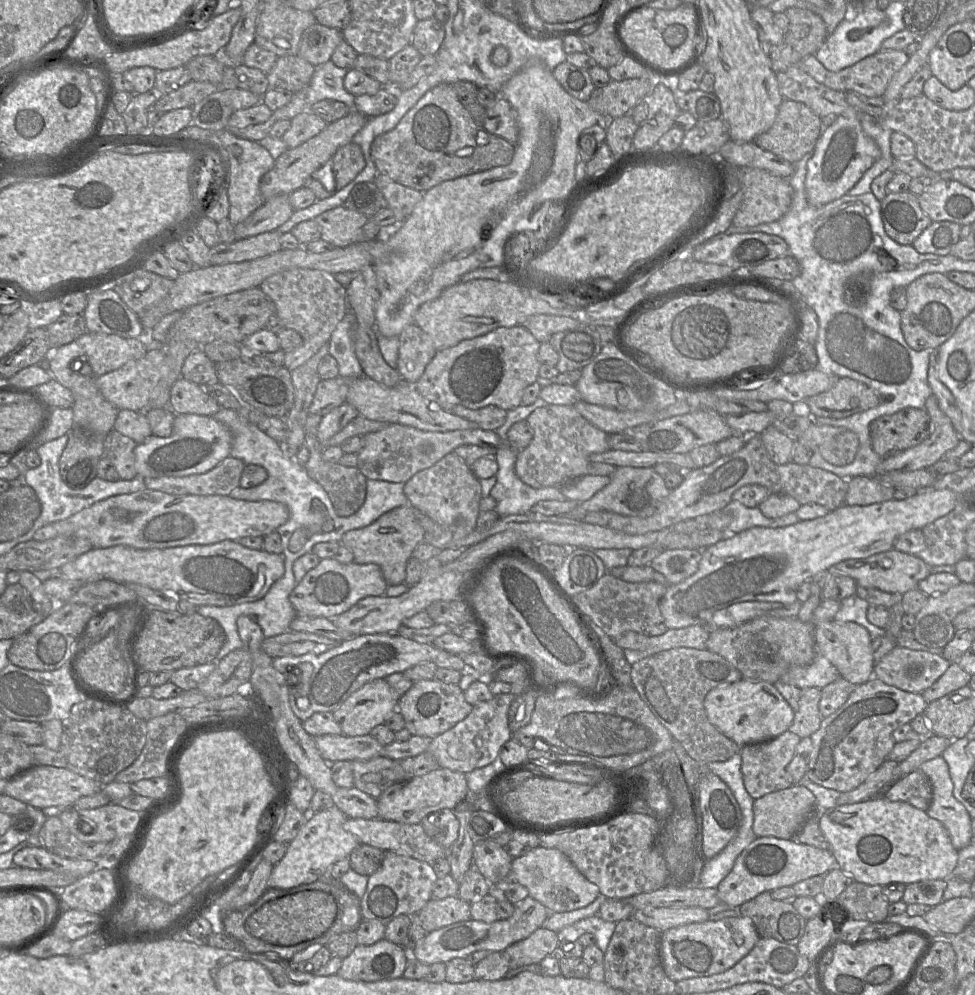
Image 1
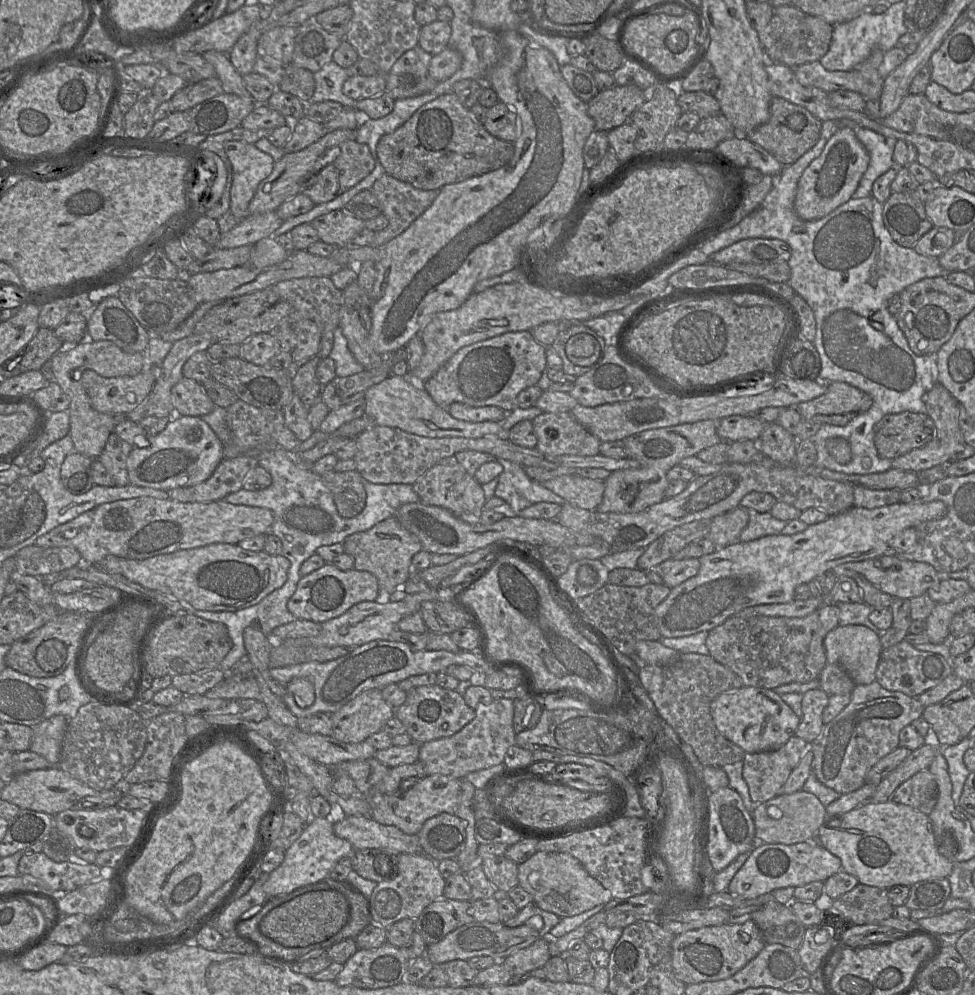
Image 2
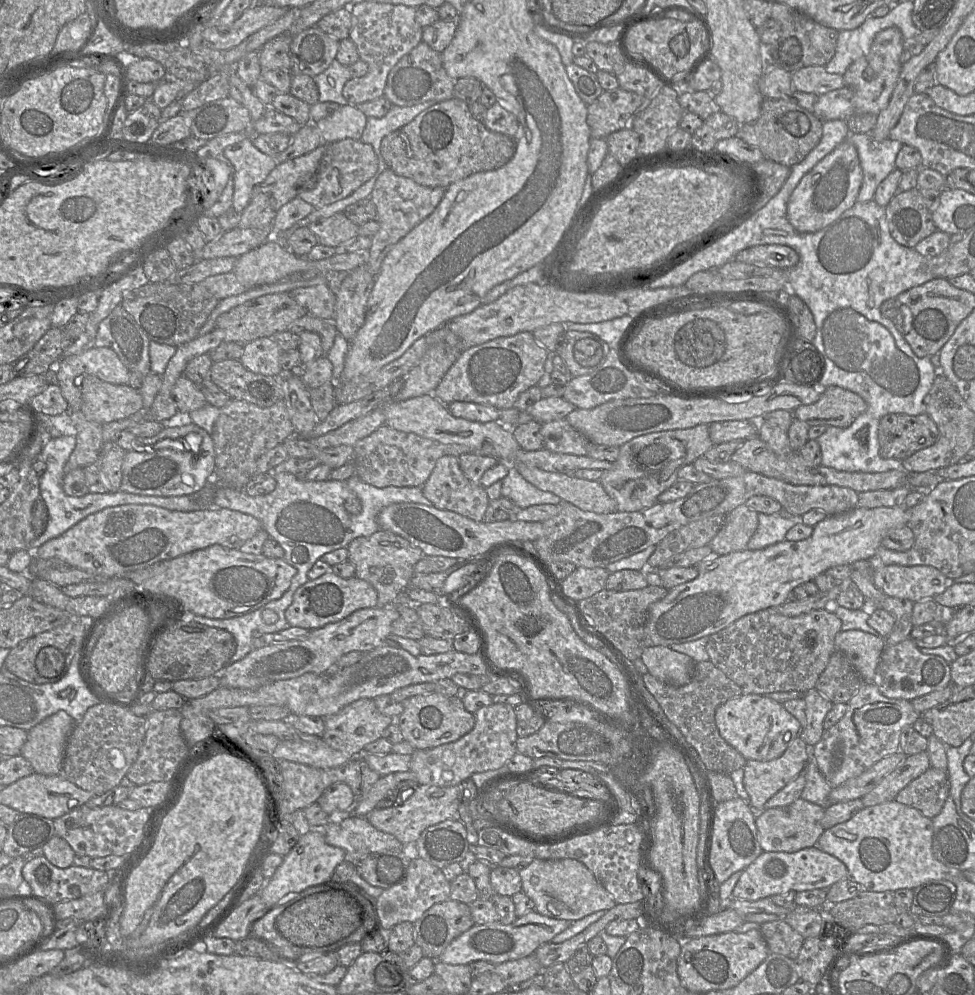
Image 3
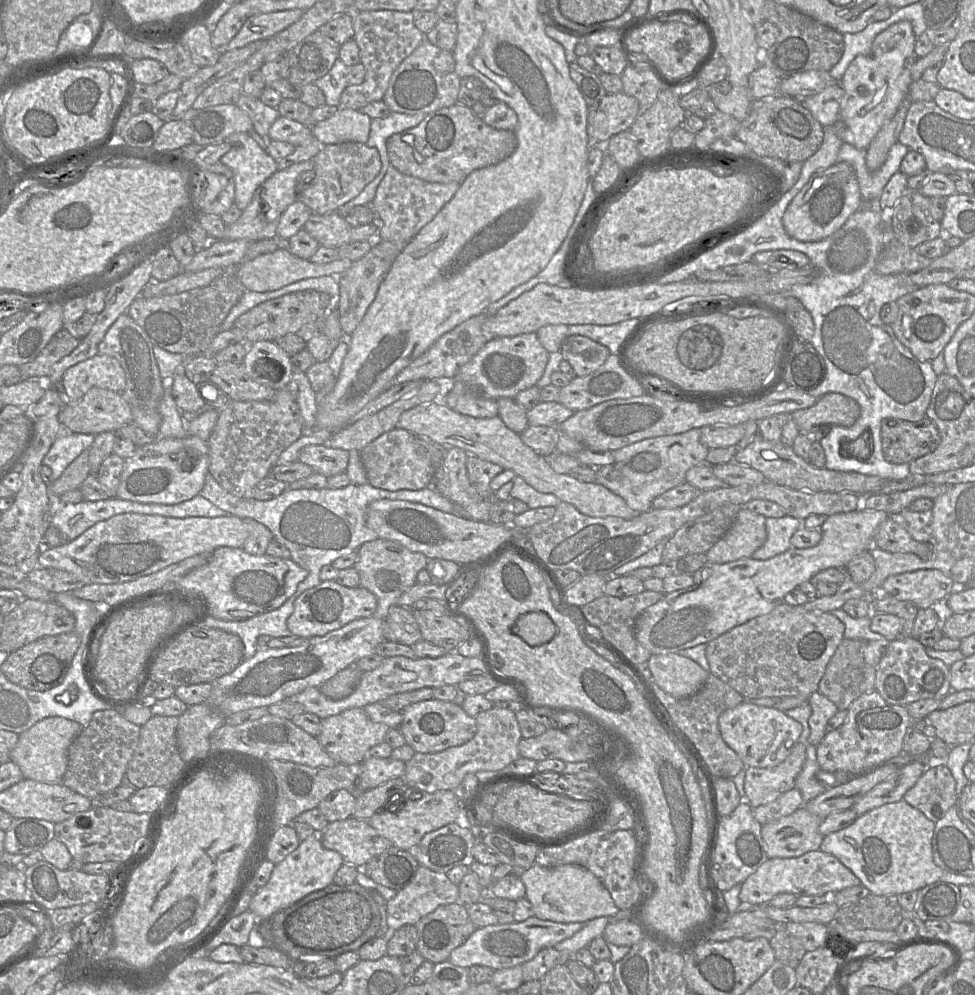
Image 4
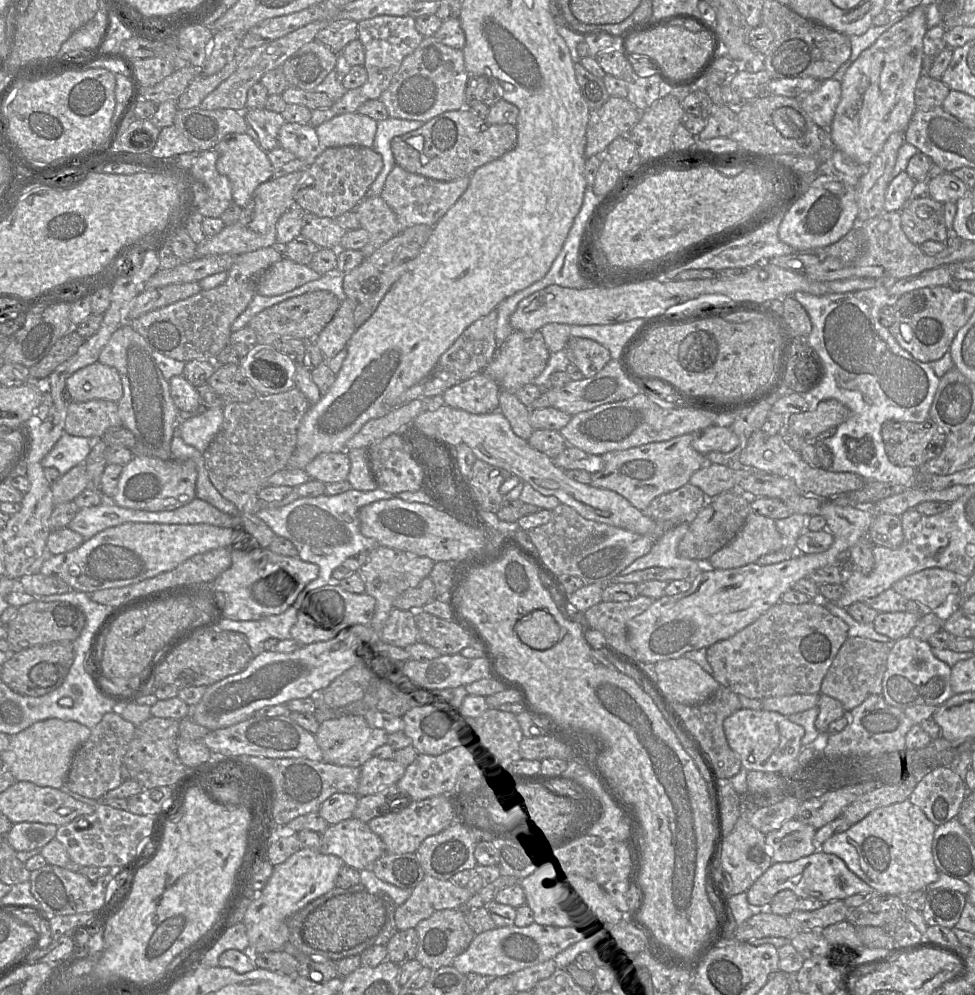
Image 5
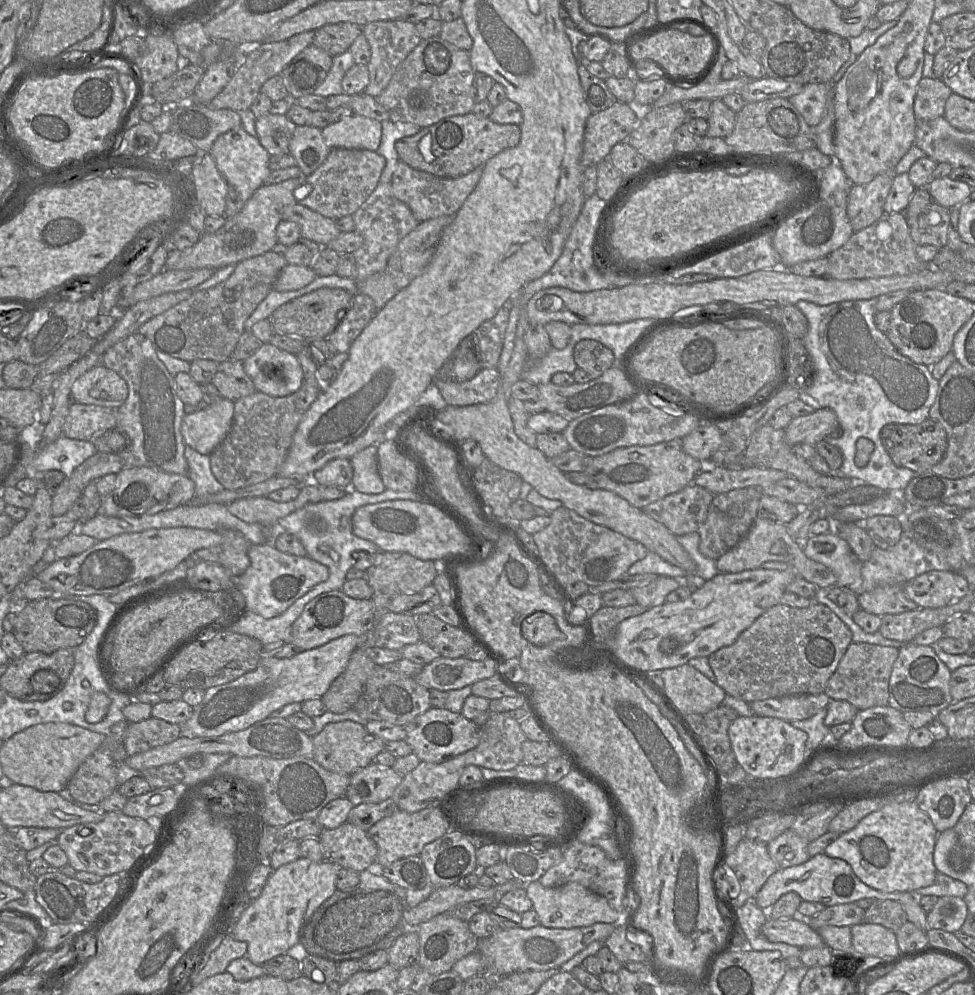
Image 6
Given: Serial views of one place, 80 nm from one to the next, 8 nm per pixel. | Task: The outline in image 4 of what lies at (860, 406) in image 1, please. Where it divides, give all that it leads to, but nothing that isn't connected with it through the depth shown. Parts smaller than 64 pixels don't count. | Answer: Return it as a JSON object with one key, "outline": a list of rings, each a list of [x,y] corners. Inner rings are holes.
{"outline":[[[827,393],[806,409],[791,413],[800,433],[816,431],[821,426],[852,426],[860,417],[861,408],[852,398],[840,393]]]}

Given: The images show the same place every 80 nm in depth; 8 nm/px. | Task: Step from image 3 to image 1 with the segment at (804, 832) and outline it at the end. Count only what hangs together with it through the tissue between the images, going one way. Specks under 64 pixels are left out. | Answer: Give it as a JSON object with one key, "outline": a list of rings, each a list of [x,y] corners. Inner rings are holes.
{"outline":[[[800,784],[768,793],[753,803],[753,832],[756,837],[791,840],[816,806],[813,793]]]}

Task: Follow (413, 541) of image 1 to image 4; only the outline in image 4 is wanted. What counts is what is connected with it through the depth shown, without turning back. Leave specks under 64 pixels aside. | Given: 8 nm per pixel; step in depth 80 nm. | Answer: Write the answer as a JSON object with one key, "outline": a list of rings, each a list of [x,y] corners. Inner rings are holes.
{"outline":[[[377,538],[364,543],[358,550],[354,564],[360,577],[360,586],[377,597],[378,605],[373,616],[385,620],[392,606],[400,596],[417,583],[417,574],[427,566],[427,557],[418,552],[411,552],[397,542]]]}

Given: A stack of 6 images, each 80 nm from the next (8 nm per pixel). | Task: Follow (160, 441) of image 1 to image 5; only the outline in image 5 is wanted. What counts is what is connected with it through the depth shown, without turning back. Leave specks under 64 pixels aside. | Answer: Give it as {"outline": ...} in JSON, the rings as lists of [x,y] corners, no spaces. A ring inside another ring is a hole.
{"outline":[[[133,456],[122,468],[113,498],[103,495],[102,504],[149,512],[175,510],[189,504],[196,497],[197,476],[196,465],[191,460],[181,463],[173,458],[163,460],[150,456]]]}

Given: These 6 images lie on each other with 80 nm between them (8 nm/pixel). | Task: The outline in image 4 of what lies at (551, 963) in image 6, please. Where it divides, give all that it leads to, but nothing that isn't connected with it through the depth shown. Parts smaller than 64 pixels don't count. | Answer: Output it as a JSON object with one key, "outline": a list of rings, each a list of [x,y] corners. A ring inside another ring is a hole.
{"outline":[[[536,916],[523,922],[489,925],[477,928],[462,945],[451,952],[448,960],[464,968],[474,965],[486,966],[493,970],[512,968],[531,961],[542,949],[555,947],[585,926],[586,922],[559,923],[542,920]]]}

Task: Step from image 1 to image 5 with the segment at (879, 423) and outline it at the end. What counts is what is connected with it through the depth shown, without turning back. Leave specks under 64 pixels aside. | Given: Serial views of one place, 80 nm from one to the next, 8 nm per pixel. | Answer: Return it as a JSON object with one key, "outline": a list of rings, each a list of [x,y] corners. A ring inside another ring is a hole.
{"outline":[[[931,418],[921,423],[888,420],[881,434],[889,461],[916,470],[938,457],[945,445],[945,434]]]}

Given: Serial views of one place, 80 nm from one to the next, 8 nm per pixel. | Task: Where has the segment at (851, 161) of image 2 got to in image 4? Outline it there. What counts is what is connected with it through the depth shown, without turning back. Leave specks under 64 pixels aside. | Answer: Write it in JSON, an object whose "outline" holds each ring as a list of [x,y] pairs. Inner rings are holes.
{"outline":[[[838,162],[817,171],[793,198],[782,218],[785,231],[803,241],[820,241],[836,232],[847,219],[862,207],[862,197],[852,165]]]}

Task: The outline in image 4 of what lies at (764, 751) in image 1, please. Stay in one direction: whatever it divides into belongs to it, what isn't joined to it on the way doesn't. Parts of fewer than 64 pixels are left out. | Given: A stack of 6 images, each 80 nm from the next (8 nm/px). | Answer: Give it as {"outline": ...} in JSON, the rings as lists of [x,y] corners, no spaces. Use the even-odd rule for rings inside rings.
{"outline":[[[798,741],[780,764],[746,769],[744,788],[752,808],[770,803],[795,787],[796,778],[805,762],[806,747],[806,744]]]}

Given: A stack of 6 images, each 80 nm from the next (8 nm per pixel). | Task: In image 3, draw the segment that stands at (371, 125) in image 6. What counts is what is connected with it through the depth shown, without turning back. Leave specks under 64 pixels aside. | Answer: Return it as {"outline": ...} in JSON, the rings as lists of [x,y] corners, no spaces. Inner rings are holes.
{"outline":[[[355,105],[340,106],[332,115],[315,123],[324,144],[332,144],[345,138],[360,140],[367,123],[367,116]]]}

